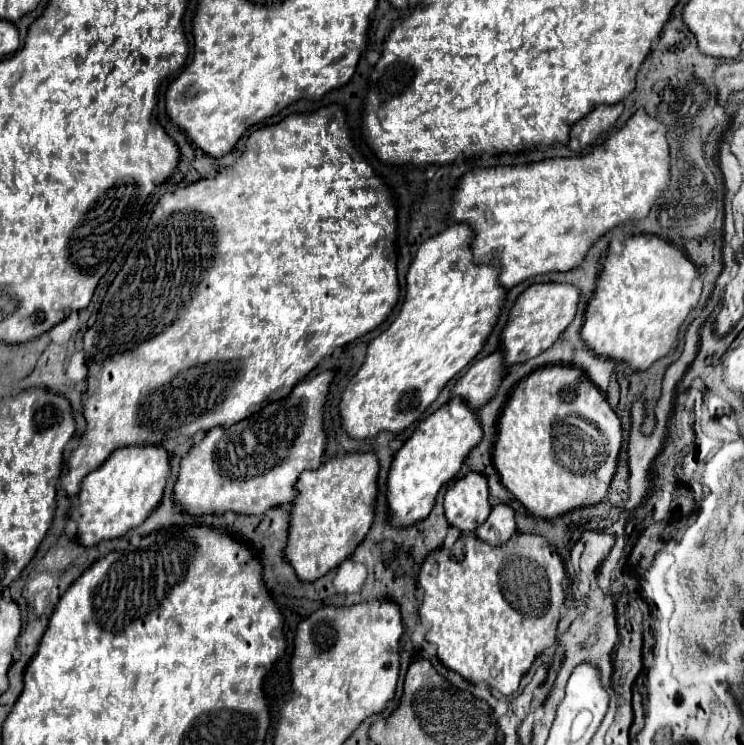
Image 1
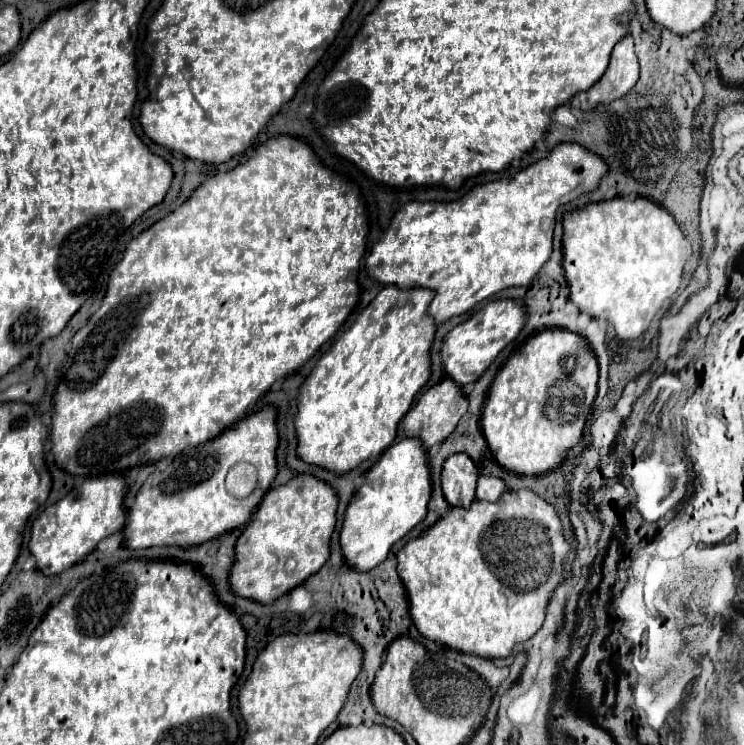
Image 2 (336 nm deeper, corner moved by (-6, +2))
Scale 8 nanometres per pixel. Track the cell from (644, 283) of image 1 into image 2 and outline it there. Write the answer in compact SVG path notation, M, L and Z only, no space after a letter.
M617 196L605 202L589 203L585 209L565 215L563 229L563 269L571 301L593 319L611 321L621 341L641 339L661 305L673 299L681 287L683 269L693 251L675 219L661 205L645 197Z

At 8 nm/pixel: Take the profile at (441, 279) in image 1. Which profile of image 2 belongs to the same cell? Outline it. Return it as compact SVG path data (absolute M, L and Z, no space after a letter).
M387 285L319 359L301 387L299 411L295 417L299 439L297 453L303 461L325 467L333 473L347 473L365 459L379 457L393 445L401 419L407 415L415 395L431 377L431 347L439 329L439 323L435 323L435 319L429 315L429 305L433 299L435 291L427 287L401 291L399 287Z

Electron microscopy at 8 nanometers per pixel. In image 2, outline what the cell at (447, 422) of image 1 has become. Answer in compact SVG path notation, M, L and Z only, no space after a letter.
M405 437L403 441L393 443L367 473L367 481L357 489L347 507L341 529L341 547L347 563L351 563L351 567L359 567L361 571L369 571L385 561L393 543L425 519L431 491L433 483L429 457L421 439Z

